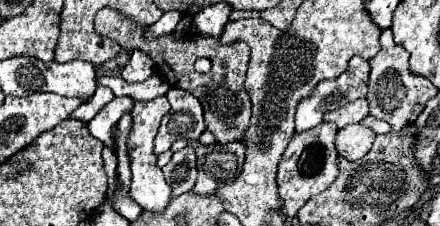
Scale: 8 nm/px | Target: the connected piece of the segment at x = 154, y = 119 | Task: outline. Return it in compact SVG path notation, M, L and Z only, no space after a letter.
M157 96L149 102L137 102L131 110L133 126L127 136L127 152L129 152L129 162L131 162L131 198L143 208L143 210L163 210L169 200L171 200L171 186L165 182L161 168L157 166L157 156L153 154L153 138L159 130L161 118L169 112L169 100L167 96Z

